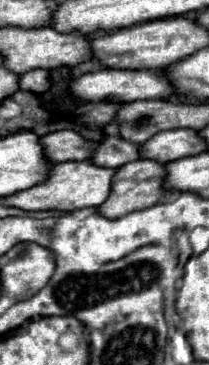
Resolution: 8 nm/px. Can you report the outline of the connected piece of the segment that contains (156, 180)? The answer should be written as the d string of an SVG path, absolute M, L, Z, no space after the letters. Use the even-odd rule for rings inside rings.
M138 159L118 167L110 187L110 197L100 207L96 207L96 211L108 219L118 219L118 217L124 217L126 213L156 205L160 197L168 195L168 191L162 189L162 177L164 177L164 165L148 159Z

